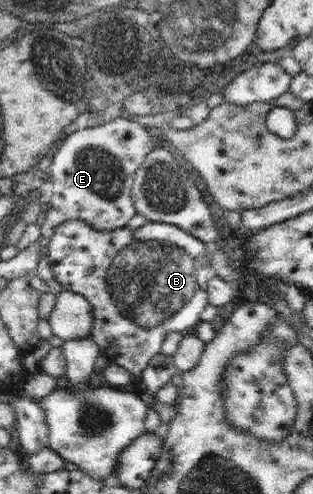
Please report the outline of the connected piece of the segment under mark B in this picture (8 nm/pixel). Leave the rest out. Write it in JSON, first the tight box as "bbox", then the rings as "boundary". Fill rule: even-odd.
{"bbox":[48,218,216,392],"boundary":[[[78,218],[68,219],[54,227],[48,243],[48,262],[63,290],[86,297],[94,318],[91,340],[110,364],[128,370],[138,392],[142,390],[142,370],[155,354],[160,353],[168,334],[193,333],[201,323],[200,314],[208,306],[208,282],[216,276],[202,240],[174,224],[158,221],[147,221],[134,231],[126,225],[110,231],[98,231]]]}

